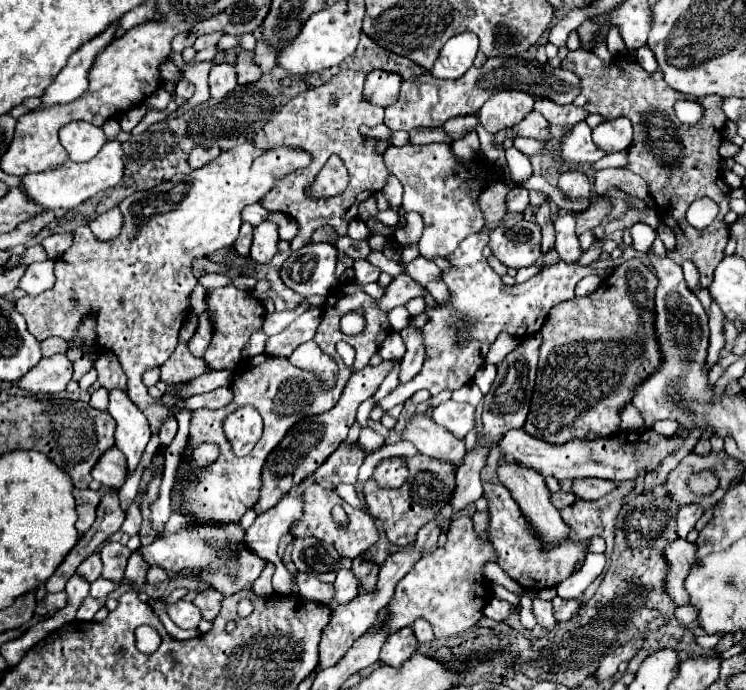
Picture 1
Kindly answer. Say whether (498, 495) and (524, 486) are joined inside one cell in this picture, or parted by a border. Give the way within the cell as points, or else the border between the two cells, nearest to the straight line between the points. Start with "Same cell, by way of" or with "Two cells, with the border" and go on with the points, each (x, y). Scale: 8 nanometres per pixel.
Two cells, with the border (500, 483), (508, 488), (514, 500), (520, 505), (522, 512), (525, 512), (527, 519), (531, 521), (532, 528), (542, 538)

